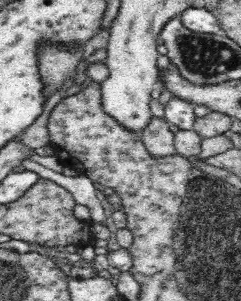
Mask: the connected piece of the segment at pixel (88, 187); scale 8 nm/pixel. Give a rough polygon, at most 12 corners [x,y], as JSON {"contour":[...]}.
{"contour":[[30,158],[26,170],[64,187],[75,204],[89,208],[92,222],[105,225],[105,210],[90,177],[67,177]]}

